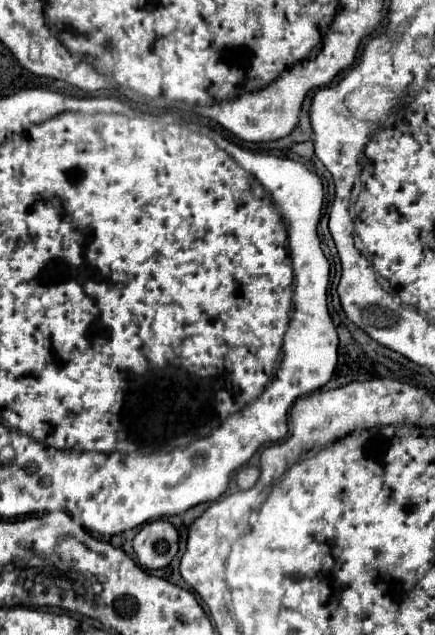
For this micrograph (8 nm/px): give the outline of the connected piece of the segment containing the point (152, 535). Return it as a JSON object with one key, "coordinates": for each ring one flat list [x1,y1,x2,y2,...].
{"coordinates":[[166,519,150,521,138,531,132,547,144,569,162,569,178,553,178,531]]}

